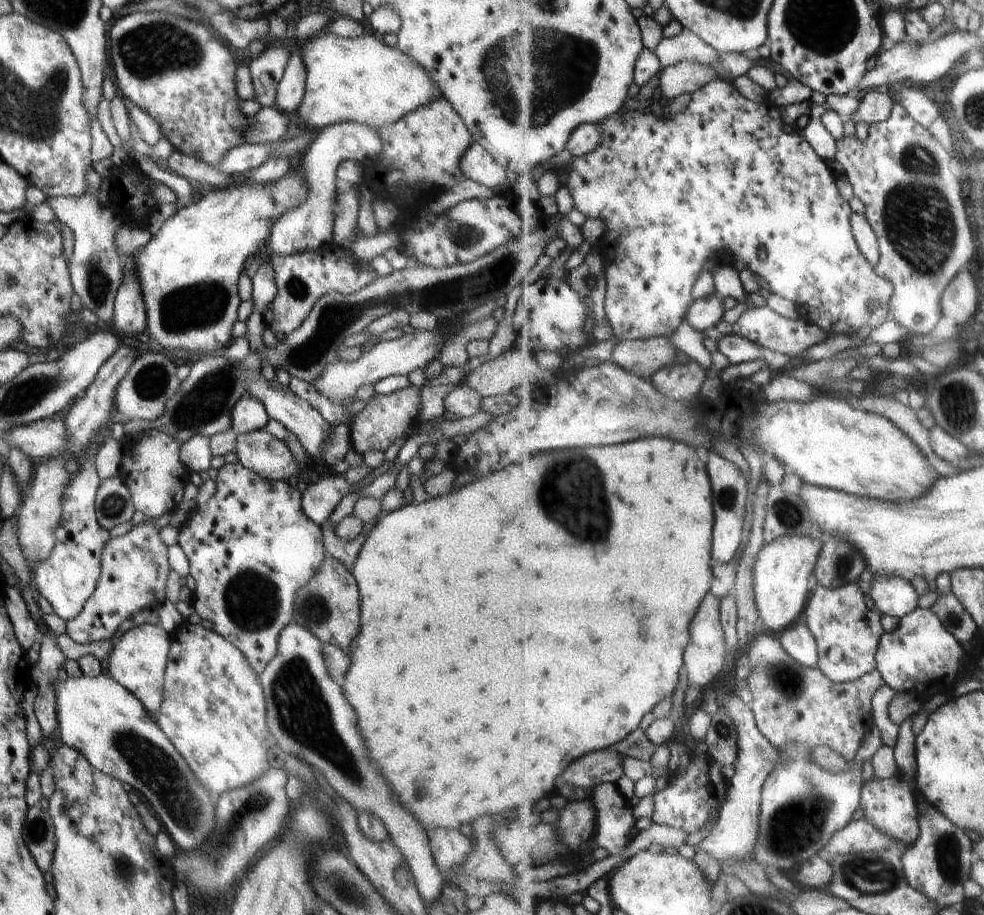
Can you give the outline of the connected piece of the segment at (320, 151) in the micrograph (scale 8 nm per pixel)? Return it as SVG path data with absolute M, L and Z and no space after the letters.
M341 122L321 129L316 140L301 154L303 164L301 167L306 172L304 180L308 184L310 196L302 206L288 210L272 224L270 236L265 244L266 256L274 256L274 254L290 256L308 250L316 252L322 246L332 244L334 202L340 184L337 178L338 164L346 159L356 160L356 162L376 160L382 149L382 140L378 132L362 123Z

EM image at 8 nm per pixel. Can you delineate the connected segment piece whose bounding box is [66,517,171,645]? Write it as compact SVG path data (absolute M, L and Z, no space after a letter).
M146 517L142 525L134 526L124 536L111 538L106 542L100 559L100 578L98 578L94 594L86 600L86 604L78 616L66 621L67 635L70 640L81 645L110 640L124 620L132 619L137 612L144 608L154 609L165 601L164 588L166 588L166 579L171 568L168 562L167 546L162 542L160 529L156 528L155 520L156 518Z

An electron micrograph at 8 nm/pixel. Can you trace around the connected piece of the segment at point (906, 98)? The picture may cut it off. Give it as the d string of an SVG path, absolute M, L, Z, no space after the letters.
M905 87L901 92L901 103L905 105L906 110L917 120L921 121L926 128L932 128L932 124L942 116L940 106L922 90Z

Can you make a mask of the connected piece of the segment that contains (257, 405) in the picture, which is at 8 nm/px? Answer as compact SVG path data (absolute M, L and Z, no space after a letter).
M246 396L240 398L232 408L230 426L236 434L246 434L264 429L268 420L262 402Z

